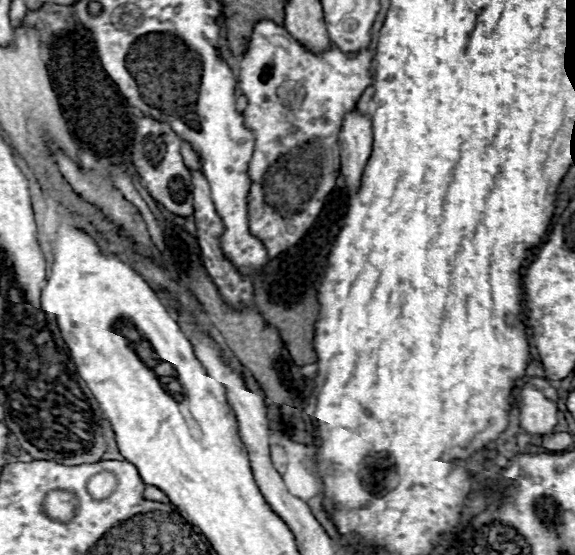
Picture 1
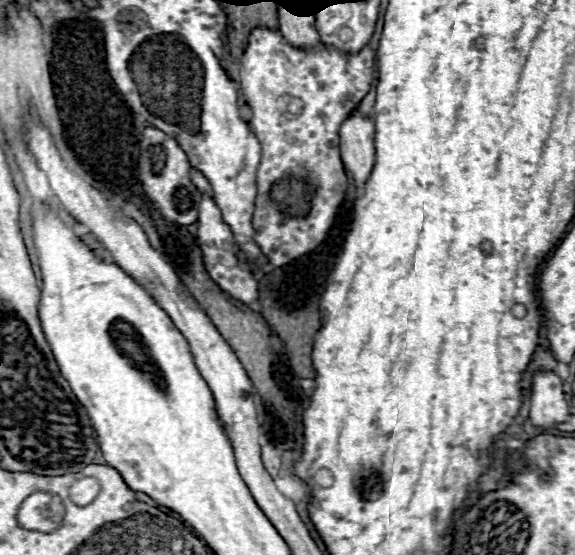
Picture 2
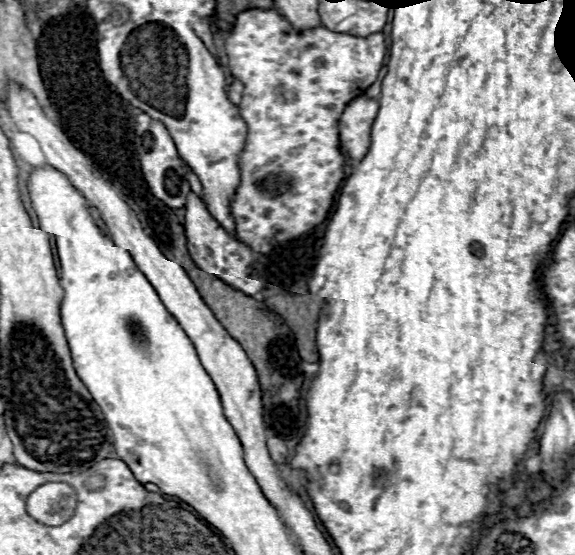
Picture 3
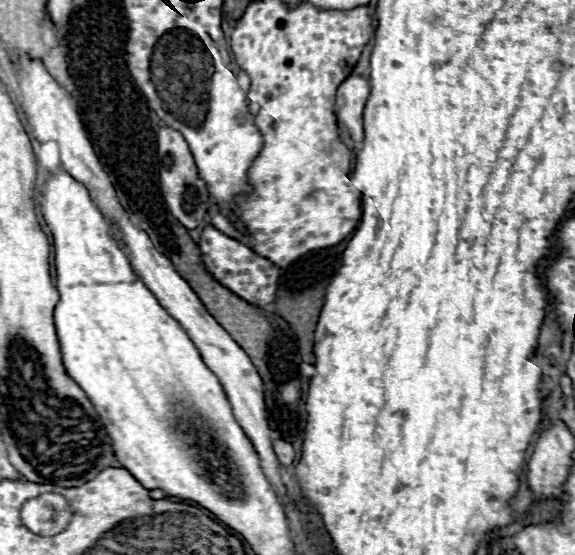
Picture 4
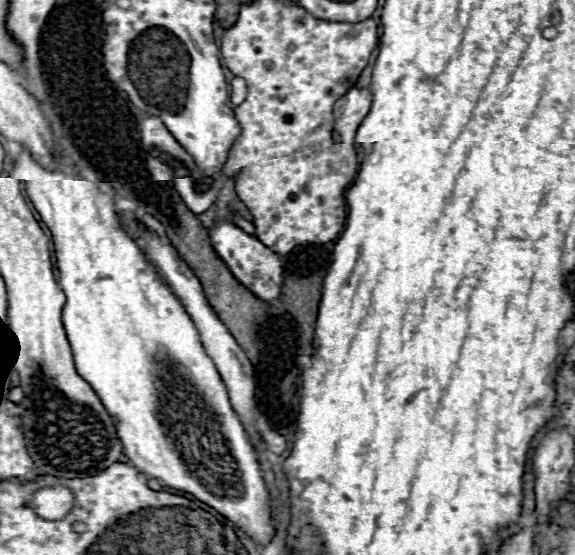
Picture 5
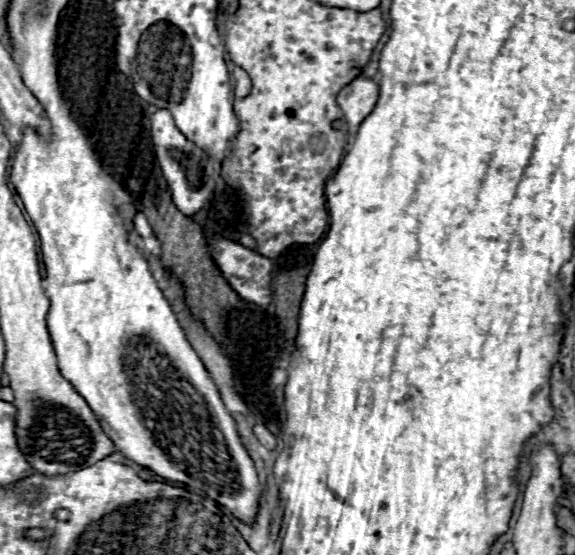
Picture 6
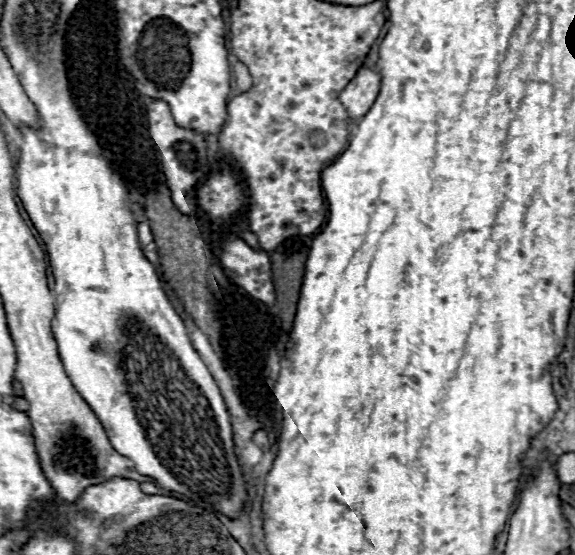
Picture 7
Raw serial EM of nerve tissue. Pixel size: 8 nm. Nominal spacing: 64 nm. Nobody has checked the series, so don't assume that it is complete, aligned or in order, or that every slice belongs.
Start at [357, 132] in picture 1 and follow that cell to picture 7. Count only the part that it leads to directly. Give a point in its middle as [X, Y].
[359, 98]

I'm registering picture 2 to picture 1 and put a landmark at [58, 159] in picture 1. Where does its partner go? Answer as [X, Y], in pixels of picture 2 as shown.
[52, 174]

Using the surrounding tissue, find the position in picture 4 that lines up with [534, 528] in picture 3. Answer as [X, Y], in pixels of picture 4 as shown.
[526, 536]

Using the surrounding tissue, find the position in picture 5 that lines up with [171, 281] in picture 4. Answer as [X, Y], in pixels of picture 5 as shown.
[178, 271]

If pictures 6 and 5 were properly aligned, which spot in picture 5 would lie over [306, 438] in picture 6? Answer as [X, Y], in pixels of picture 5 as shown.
[311, 436]

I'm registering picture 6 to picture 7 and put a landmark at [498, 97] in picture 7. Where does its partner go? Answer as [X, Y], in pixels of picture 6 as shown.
[506, 110]

